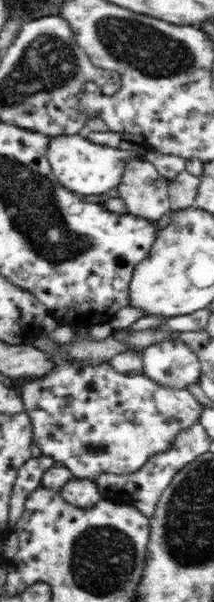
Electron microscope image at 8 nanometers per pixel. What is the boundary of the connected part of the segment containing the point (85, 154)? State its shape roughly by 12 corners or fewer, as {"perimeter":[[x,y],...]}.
{"perimeter":[[55,135],[47,157],[78,195],[116,189],[138,151]]}

